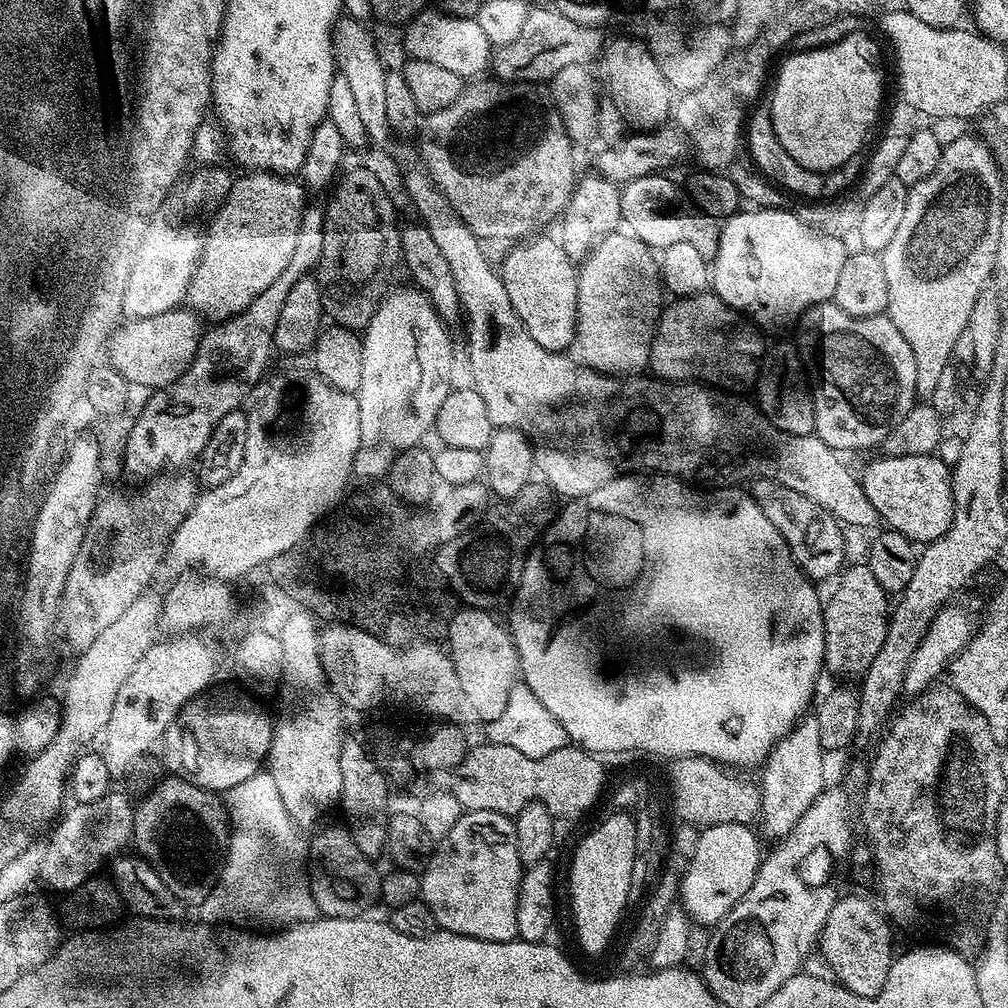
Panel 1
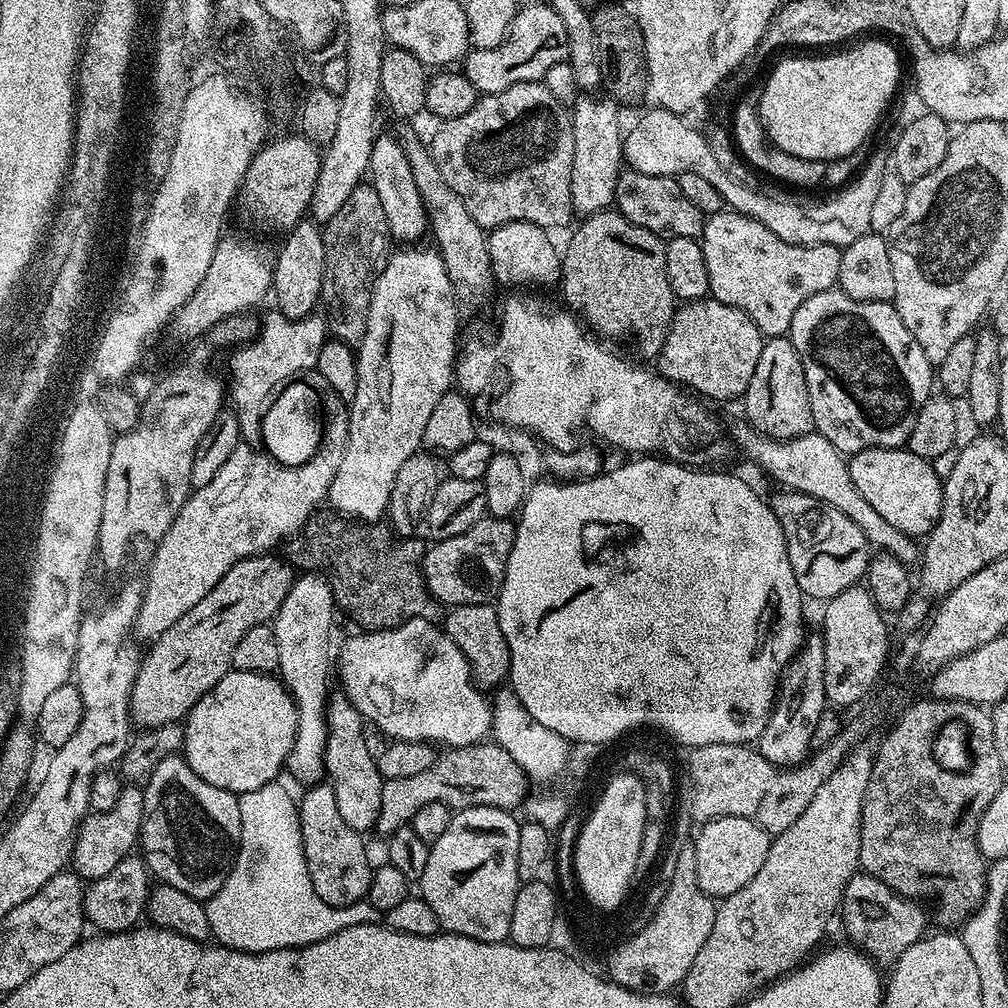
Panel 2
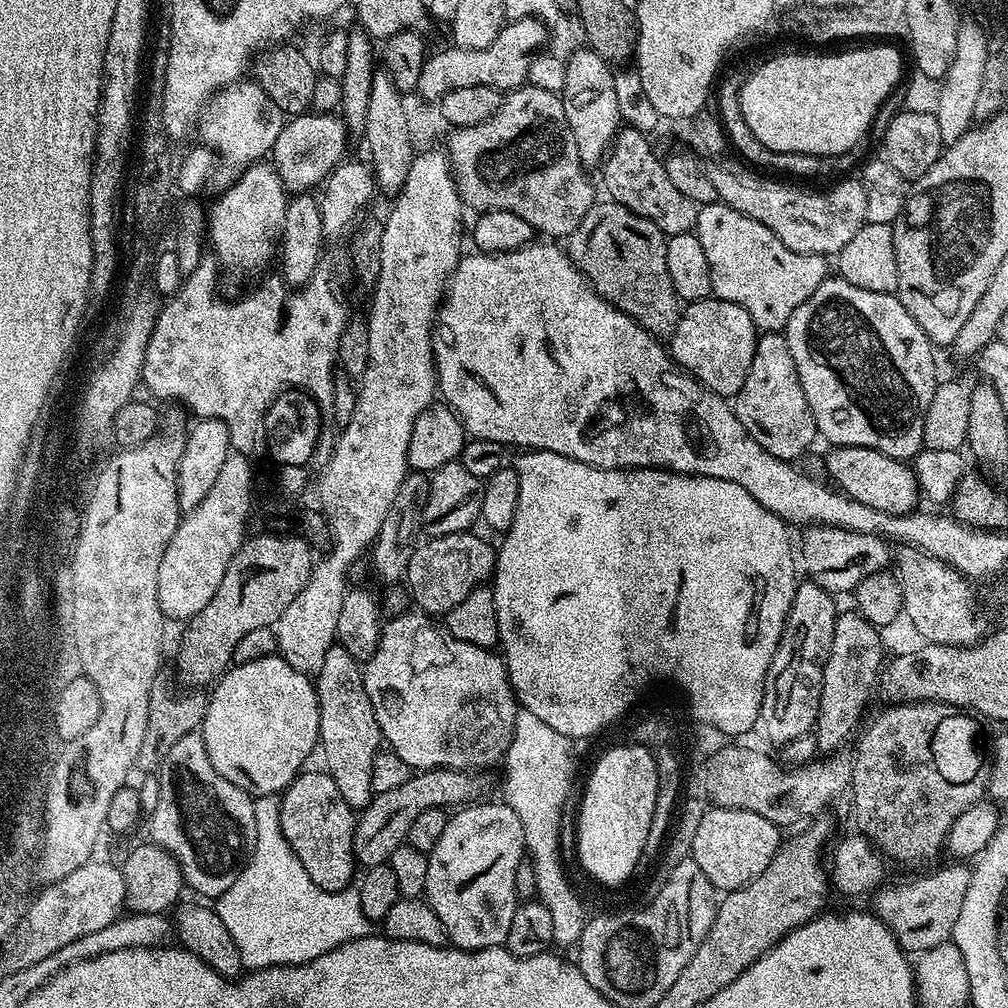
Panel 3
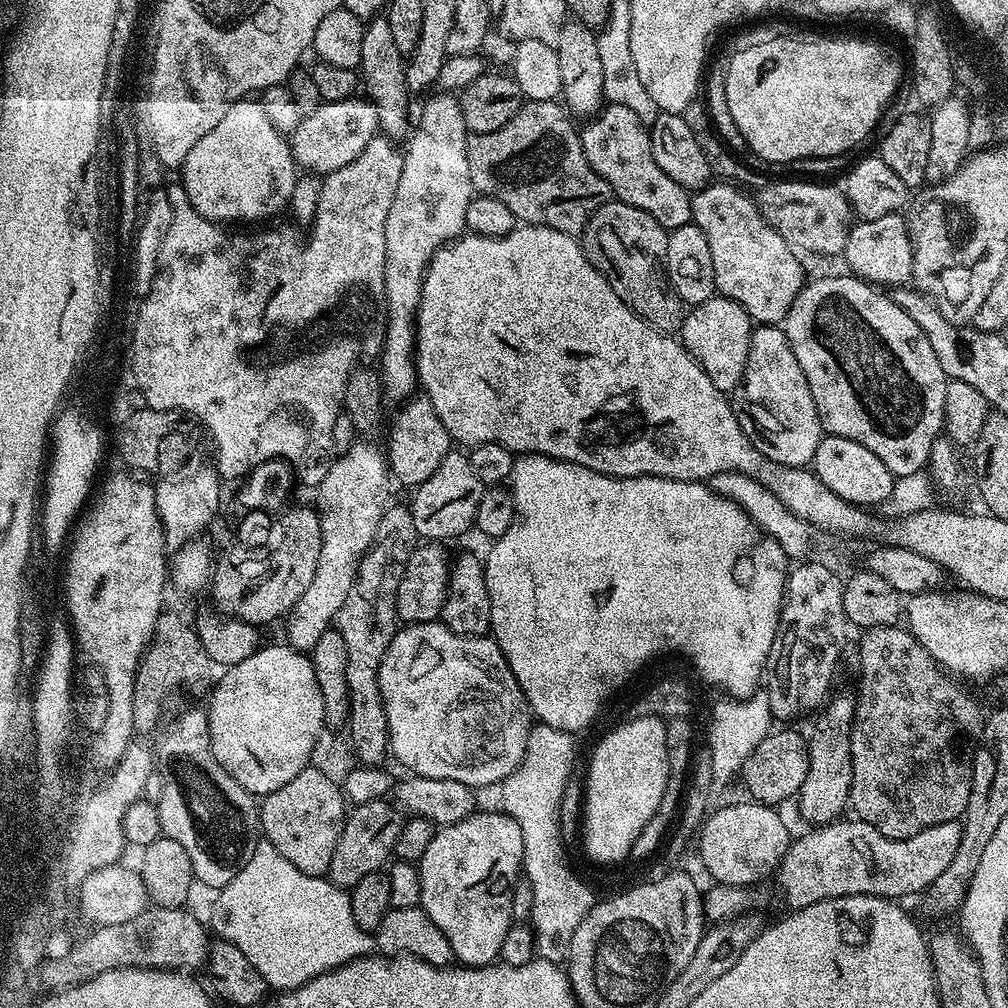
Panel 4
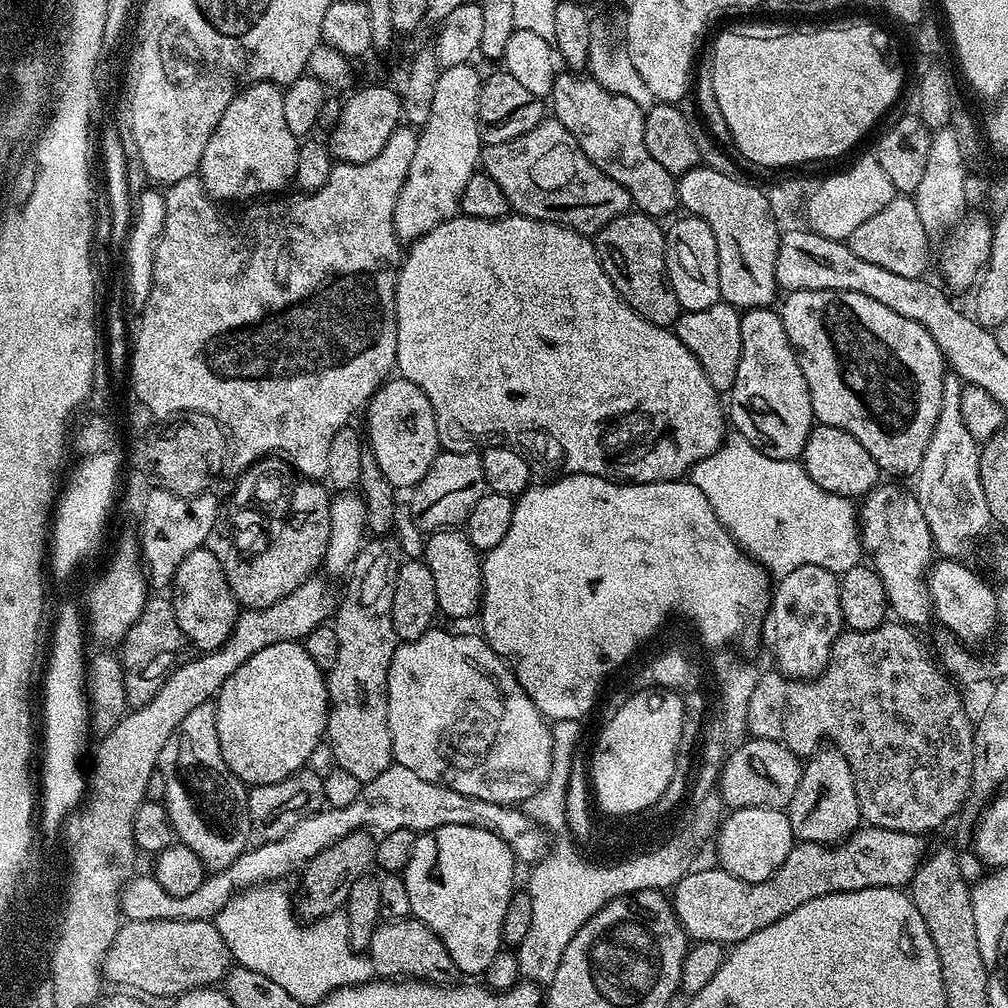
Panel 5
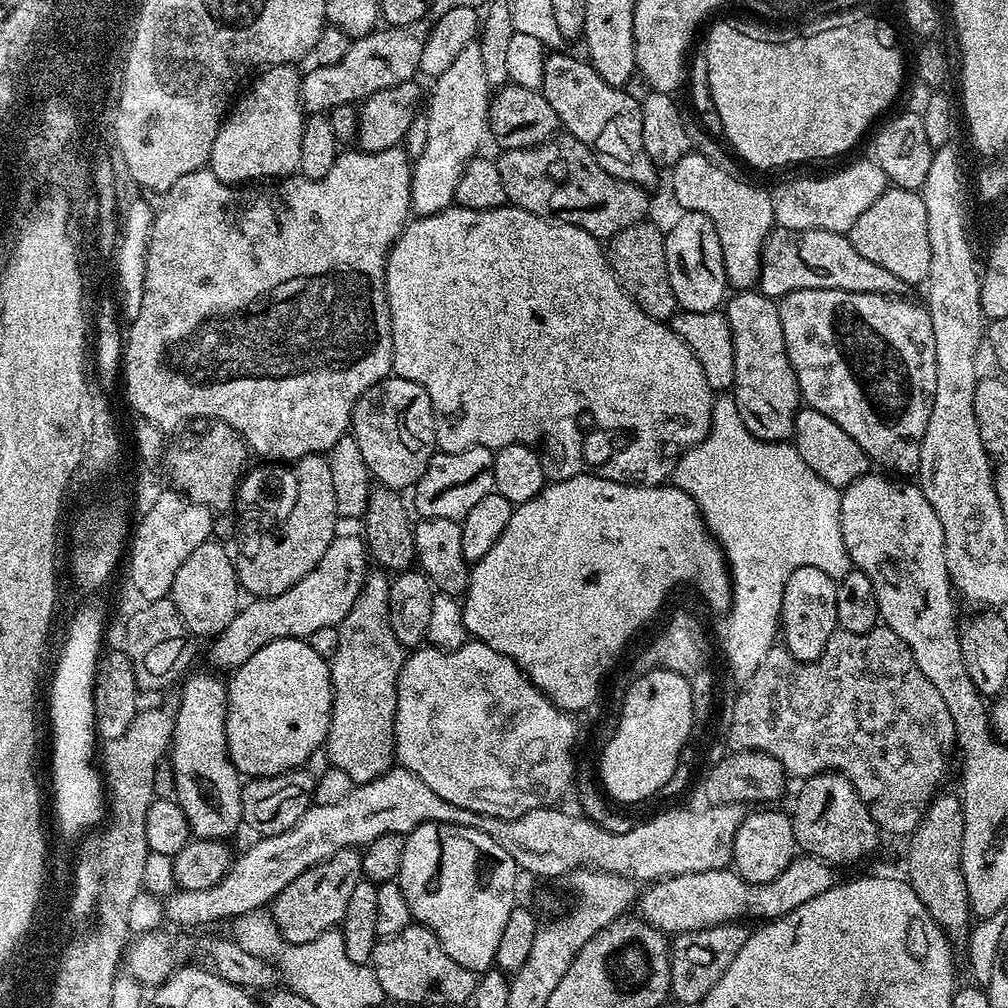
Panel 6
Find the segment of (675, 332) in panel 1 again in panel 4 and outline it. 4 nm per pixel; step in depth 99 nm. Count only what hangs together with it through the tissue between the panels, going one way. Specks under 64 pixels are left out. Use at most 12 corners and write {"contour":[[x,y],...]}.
{"contour":[[717,294],[678,339],[720,392],[742,382],[754,322]]}

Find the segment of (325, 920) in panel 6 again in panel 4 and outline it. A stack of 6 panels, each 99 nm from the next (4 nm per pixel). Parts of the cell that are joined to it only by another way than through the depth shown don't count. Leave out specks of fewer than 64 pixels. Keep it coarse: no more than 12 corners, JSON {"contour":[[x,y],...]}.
{"contour":[[387,799],[347,813],[332,866],[350,890],[396,851],[402,816]]}

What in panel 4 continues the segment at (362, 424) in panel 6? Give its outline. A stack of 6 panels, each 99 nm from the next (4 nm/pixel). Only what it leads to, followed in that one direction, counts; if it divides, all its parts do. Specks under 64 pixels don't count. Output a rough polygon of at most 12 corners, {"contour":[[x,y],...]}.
{"contour":[[423,394],[399,405],[386,455],[400,484],[426,482],[454,441]]}

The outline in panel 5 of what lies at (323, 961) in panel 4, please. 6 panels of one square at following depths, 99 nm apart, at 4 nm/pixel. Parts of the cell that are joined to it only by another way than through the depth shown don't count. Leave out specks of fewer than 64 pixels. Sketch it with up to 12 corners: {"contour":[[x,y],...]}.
{"contour":[[280,882],[214,917],[239,967],[319,1006],[366,984],[343,911],[299,924]]}

